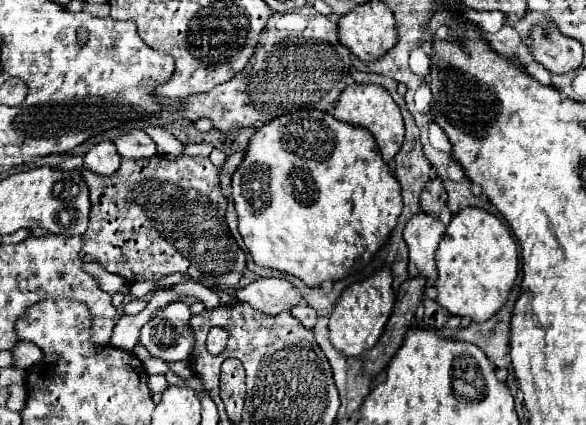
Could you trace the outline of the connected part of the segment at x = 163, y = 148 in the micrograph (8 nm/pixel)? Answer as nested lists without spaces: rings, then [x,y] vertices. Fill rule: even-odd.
[[[148,127],[146,133],[154,139],[156,147],[158,147],[158,155],[166,157],[166,159],[176,159],[184,153],[184,145],[178,143],[168,131],[164,129],[156,129],[156,127]]]

